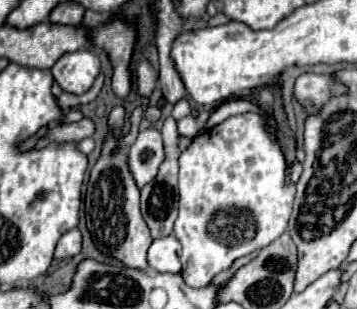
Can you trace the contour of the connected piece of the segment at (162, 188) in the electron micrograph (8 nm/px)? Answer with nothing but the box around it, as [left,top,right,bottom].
[141,117,179,237]

